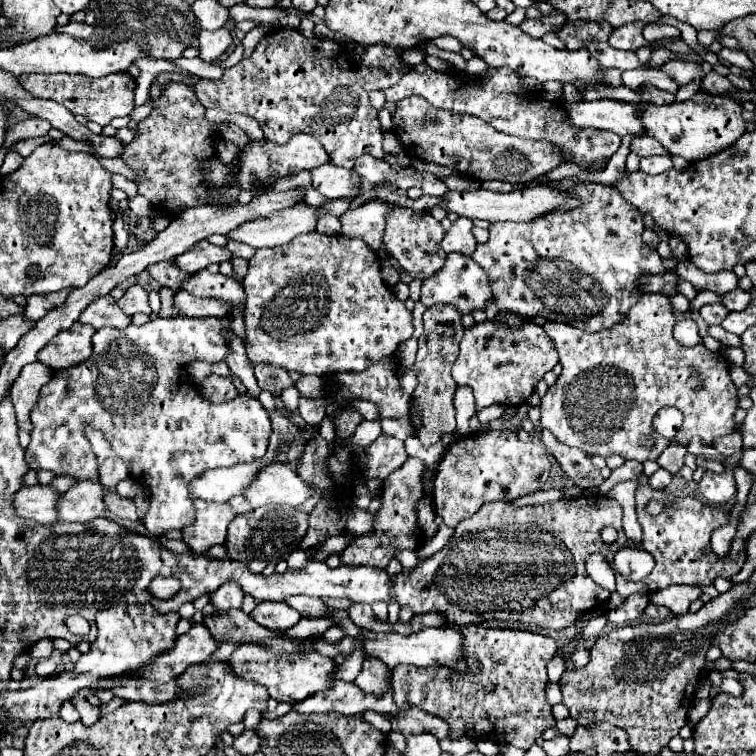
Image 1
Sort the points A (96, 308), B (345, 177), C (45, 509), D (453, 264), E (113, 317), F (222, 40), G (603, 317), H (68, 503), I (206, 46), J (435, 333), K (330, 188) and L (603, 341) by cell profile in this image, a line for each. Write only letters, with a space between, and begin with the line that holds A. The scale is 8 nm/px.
A E
B K
C
D
F I
G
H
J
L

